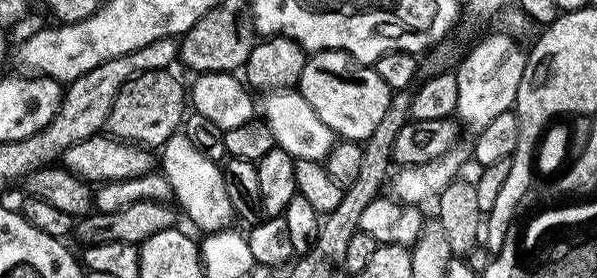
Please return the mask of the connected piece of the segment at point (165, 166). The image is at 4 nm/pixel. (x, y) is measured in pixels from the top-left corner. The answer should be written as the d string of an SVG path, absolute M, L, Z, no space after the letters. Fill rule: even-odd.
M182 133L169 137L169 141L163 143L161 154L163 156L160 159L158 156L157 159L158 166L161 174L169 181L174 202L185 219L188 219L199 233L228 230L234 224L231 222L236 222L237 216L233 205L229 205L229 193L225 189L222 166L205 157L205 153L200 153L190 143L189 137Z

